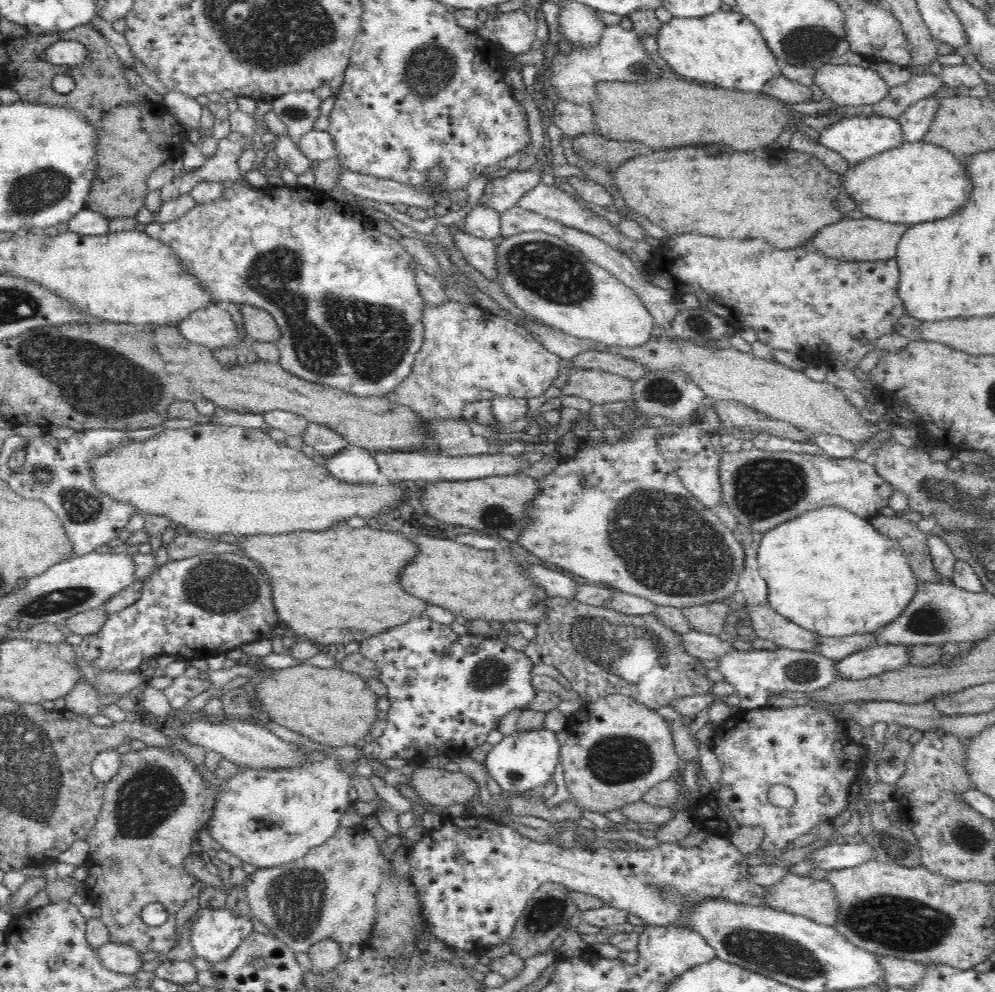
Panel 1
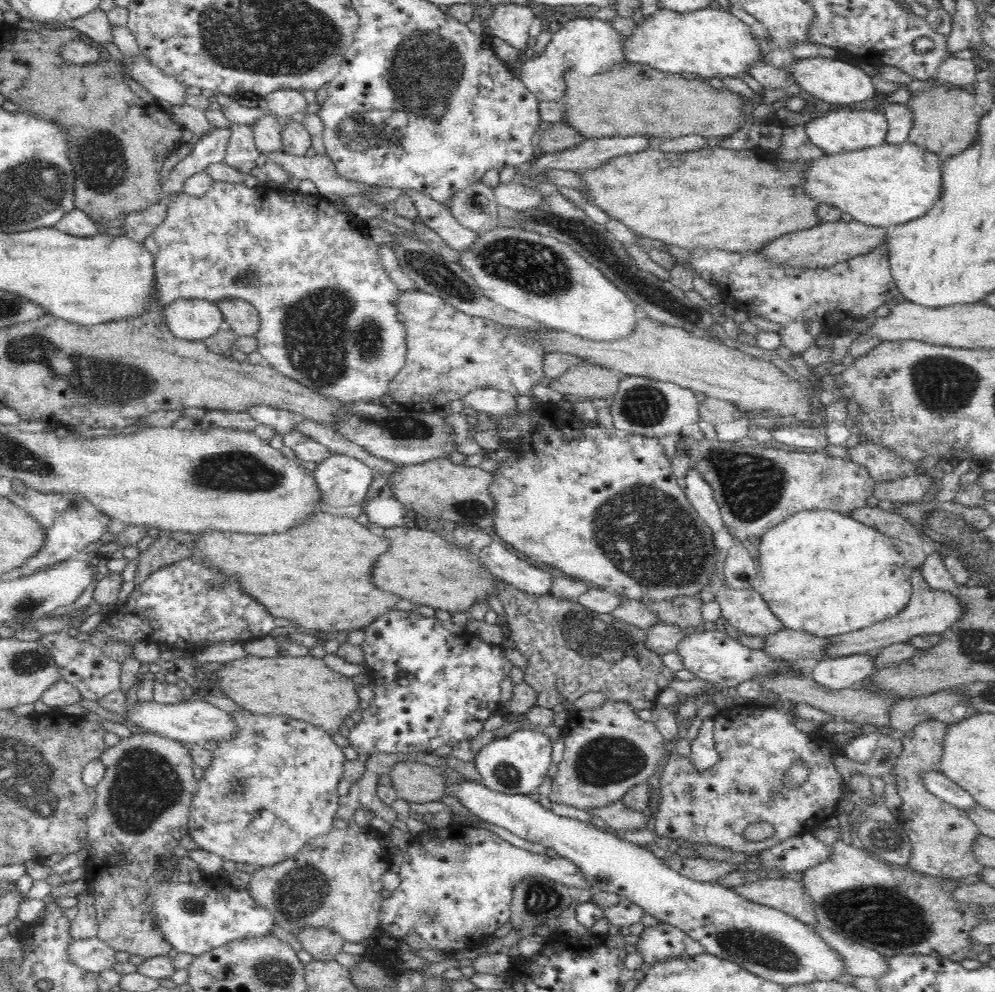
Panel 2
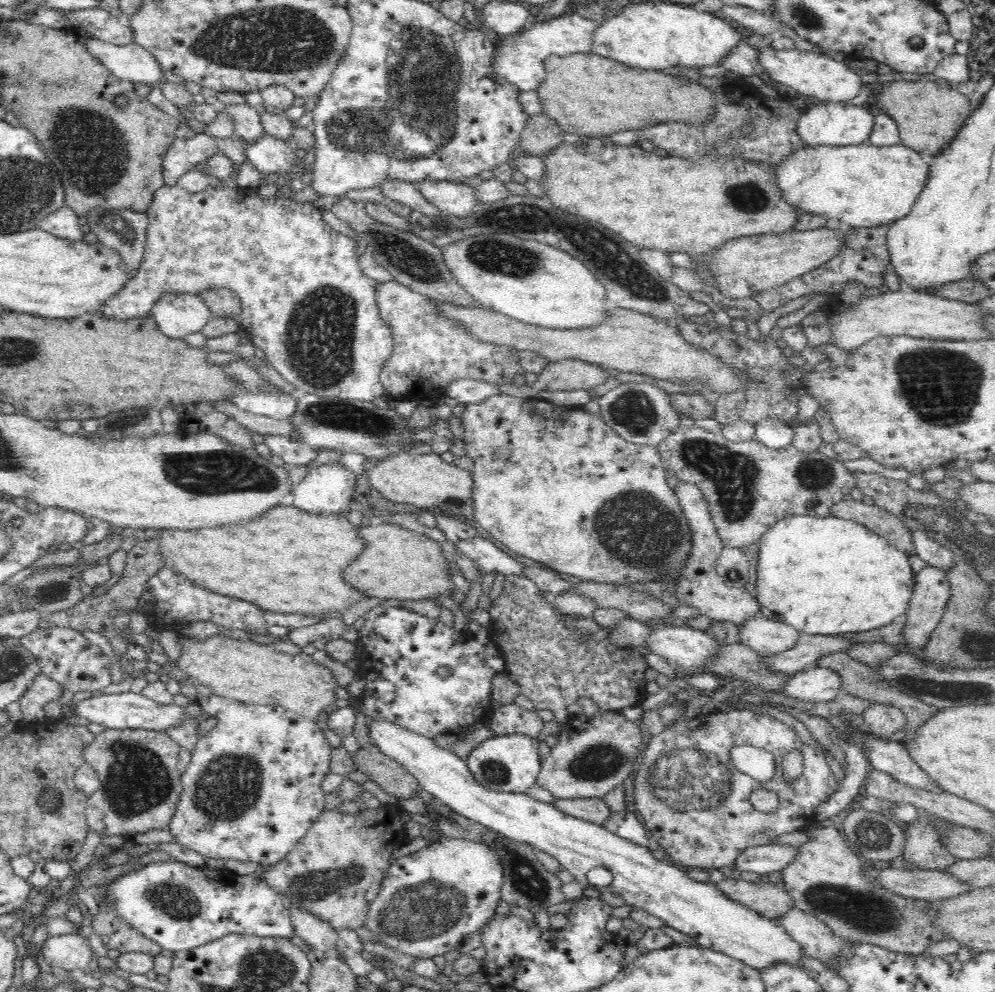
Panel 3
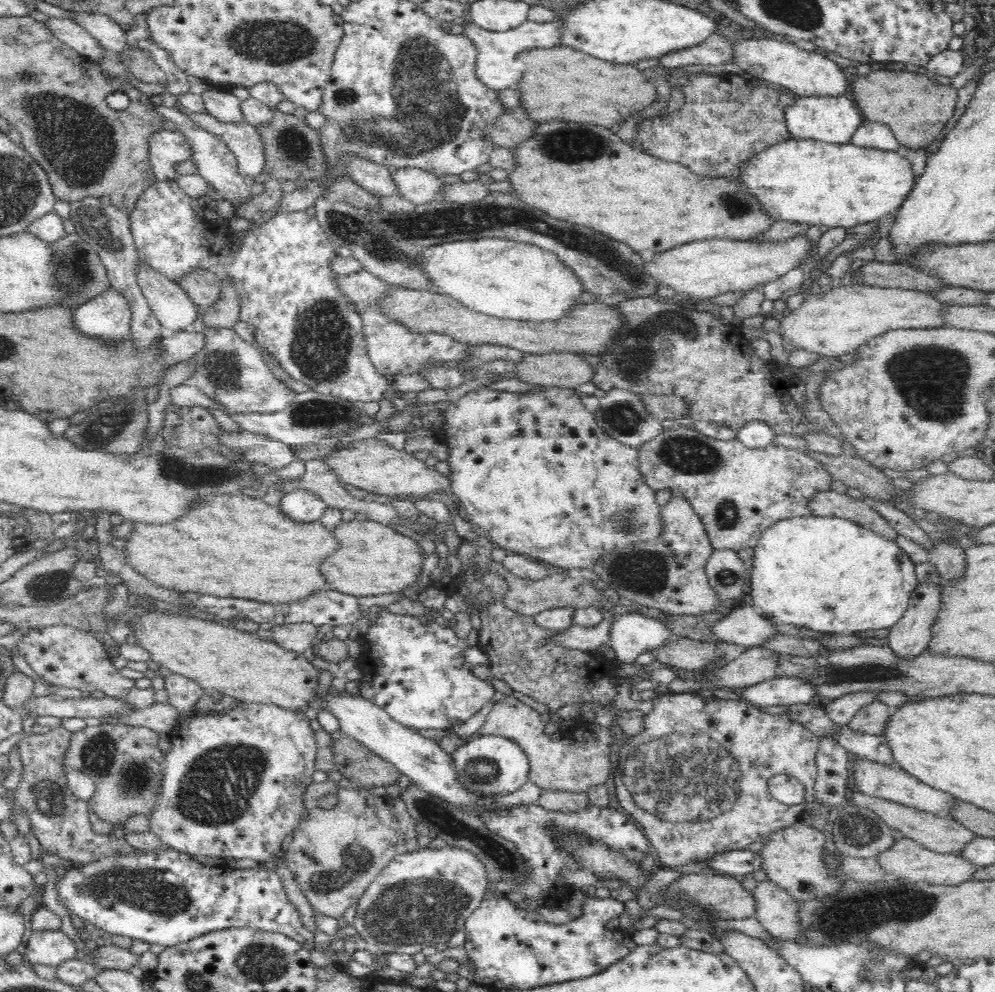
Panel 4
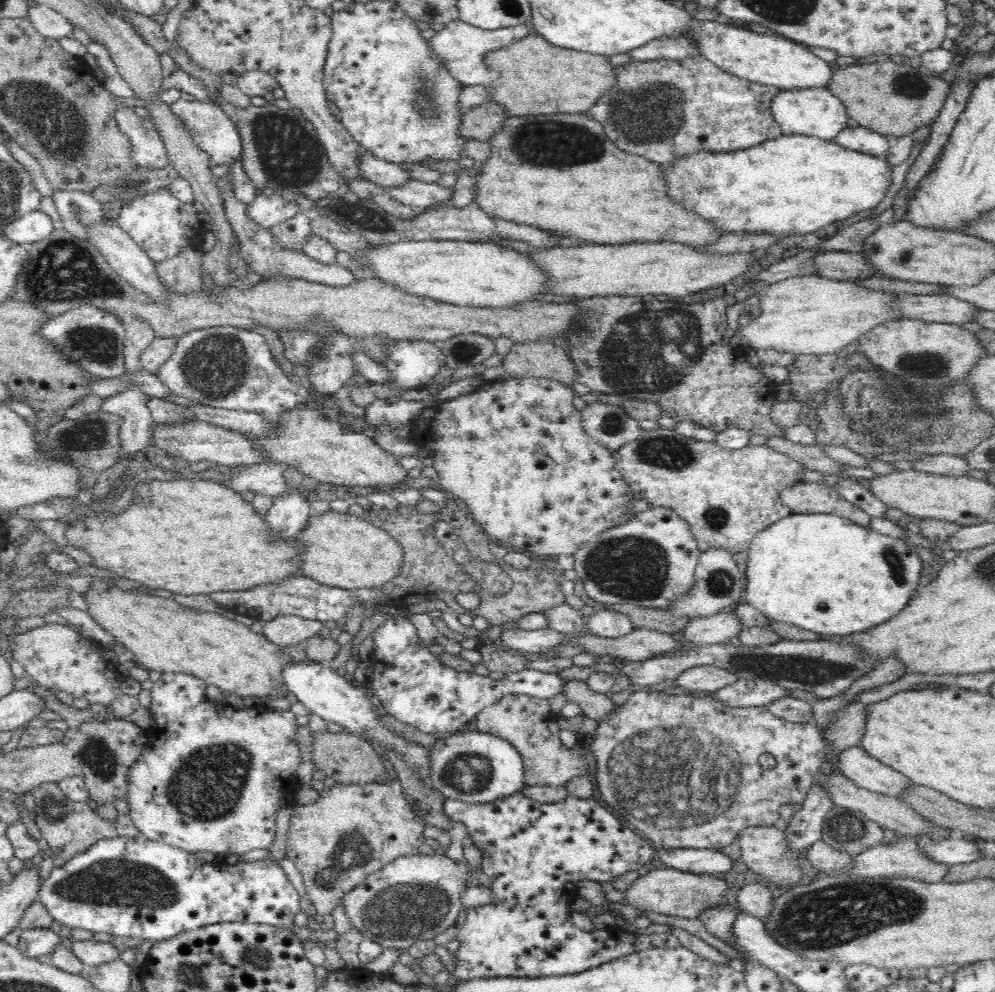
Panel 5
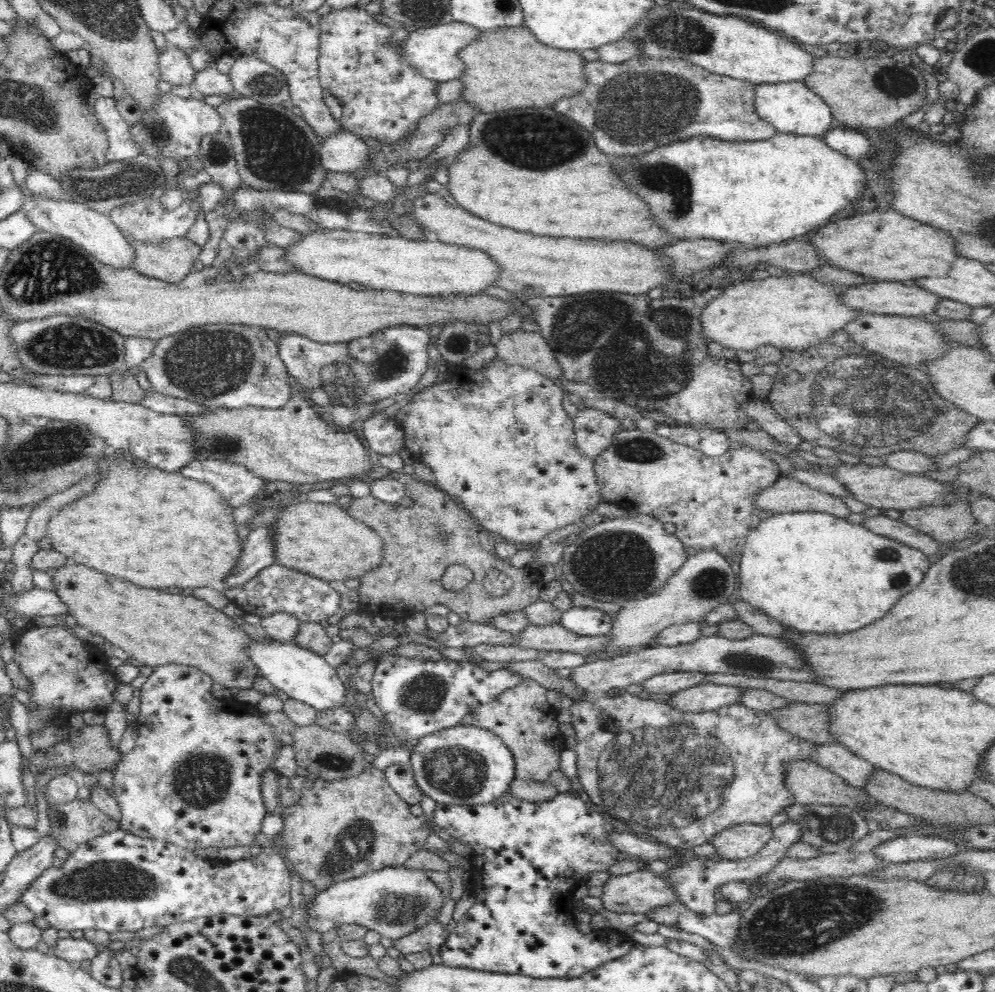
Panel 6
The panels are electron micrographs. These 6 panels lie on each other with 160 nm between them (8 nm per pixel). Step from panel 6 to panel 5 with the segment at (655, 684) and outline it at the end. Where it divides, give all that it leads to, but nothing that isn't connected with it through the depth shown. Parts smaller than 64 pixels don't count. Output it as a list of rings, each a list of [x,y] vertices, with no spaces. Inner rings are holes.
[[[700,665],[682,671],[678,678],[674,678],[674,682],[676,686],[685,690],[714,692],[740,679],[740,673],[734,670],[714,665]]]

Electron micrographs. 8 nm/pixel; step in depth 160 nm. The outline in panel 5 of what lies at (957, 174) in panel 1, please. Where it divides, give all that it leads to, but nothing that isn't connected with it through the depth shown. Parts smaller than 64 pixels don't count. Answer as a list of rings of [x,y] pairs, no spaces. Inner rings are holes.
[[[783,135],[777,140],[767,141],[753,148],[730,154],[692,154],[691,157],[680,158],[680,161],[676,162],[676,166],[666,166],[666,168],[670,172],[668,180],[670,180],[670,186],[672,186],[671,194],[674,194],[674,196],[678,194],[684,206],[687,206],[688,209],[698,210],[707,219],[714,219],[716,225],[722,227],[726,233],[736,231],[762,231],[767,233],[784,233],[786,235],[816,233],[820,228],[824,228],[824,226],[829,224],[834,225],[834,222],[838,222],[838,220],[846,220],[846,218],[852,218],[852,216],[856,216],[860,212],[868,212],[868,210],[876,208],[880,202],[884,202],[884,198],[886,198],[886,194],[888,194],[888,190],[892,188],[892,182],[894,182],[894,176],[892,176],[894,174],[894,167],[890,166],[890,161],[887,158],[850,150],[834,141],[824,141],[817,137],[805,135]]]

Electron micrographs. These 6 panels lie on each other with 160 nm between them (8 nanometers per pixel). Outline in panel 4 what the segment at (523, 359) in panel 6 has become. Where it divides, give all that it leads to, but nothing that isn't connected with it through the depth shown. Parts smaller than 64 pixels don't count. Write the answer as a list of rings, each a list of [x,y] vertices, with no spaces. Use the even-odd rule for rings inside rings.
[[[573,353],[524,354],[524,360],[515,364],[517,378],[543,389],[558,387],[575,389],[591,382],[594,366]]]

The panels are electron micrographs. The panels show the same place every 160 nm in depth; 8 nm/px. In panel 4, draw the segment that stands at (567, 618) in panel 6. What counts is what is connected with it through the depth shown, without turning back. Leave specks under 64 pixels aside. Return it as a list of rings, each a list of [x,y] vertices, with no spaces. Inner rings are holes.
[[[640,613],[619,616],[610,631],[609,646],[619,662],[634,664],[644,652],[666,648],[677,637],[666,623],[656,618],[646,618]]]

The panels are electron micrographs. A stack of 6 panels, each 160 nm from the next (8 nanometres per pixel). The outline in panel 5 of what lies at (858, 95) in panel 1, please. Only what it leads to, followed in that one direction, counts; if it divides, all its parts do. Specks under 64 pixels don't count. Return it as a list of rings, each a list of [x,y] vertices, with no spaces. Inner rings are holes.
[[[713,20],[697,21],[697,26],[684,38],[693,38],[699,44],[700,54],[729,74],[760,84],[777,86],[783,90],[819,89],[832,83],[835,64],[818,58],[804,45],[779,35],[757,34],[742,27],[720,24]],[[697,26],[703,29],[700,33],[694,33]]]

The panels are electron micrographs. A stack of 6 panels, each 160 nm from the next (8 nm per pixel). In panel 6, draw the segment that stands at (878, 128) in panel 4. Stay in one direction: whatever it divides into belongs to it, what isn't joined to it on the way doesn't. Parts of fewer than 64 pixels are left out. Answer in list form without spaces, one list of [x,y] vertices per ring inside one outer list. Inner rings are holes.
[[[852,128],[830,130],[822,140],[832,149],[854,158],[867,158],[867,154],[872,150],[870,138],[860,132],[854,132]]]

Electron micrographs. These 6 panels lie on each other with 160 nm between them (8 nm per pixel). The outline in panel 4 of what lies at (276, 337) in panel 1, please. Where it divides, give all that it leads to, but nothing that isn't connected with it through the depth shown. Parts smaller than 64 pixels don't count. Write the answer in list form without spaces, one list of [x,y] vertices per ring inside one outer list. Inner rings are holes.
[[[198,271],[192,272],[190,277],[184,278],[179,284],[197,305],[209,307],[220,300],[223,281],[214,274]]]

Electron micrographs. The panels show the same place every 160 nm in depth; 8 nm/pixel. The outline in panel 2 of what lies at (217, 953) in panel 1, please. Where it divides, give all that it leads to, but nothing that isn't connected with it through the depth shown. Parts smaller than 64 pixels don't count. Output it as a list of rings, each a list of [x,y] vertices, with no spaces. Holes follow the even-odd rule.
[[[208,876],[203,882],[180,882],[174,878],[152,890],[152,913],[158,915],[160,931],[178,953],[194,957],[243,938],[271,934],[276,927],[273,916],[256,904],[247,890],[238,892],[224,877]]]

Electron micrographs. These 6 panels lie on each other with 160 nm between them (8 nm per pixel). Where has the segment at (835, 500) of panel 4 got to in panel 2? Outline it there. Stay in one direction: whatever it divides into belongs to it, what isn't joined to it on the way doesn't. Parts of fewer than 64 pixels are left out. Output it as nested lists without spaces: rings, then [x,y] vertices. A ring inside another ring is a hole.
[[[882,508],[859,509],[851,518],[875,528],[892,540],[894,547],[904,556],[914,569],[920,570],[928,550],[917,528],[906,518]]]

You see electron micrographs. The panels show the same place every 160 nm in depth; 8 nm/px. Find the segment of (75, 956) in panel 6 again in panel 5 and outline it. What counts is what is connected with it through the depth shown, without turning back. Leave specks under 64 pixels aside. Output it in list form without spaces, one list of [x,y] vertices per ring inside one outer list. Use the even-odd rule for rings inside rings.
[[[94,939],[73,940],[70,950],[85,967],[103,966],[121,959],[121,953],[111,942],[101,942]]]

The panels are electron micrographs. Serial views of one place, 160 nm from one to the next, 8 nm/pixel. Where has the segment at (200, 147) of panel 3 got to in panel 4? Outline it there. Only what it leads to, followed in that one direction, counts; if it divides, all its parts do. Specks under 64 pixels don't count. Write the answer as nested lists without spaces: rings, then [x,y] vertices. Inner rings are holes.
[[[164,130],[151,140],[150,162],[156,180],[174,181],[177,178],[176,167],[184,160],[192,160],[194,154],[192,142],[180,131]]]

